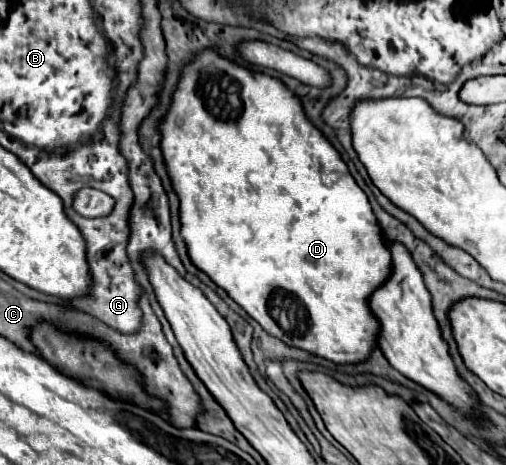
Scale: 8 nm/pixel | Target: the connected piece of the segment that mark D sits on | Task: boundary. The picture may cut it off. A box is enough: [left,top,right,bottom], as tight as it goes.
[161,50,393,366]

